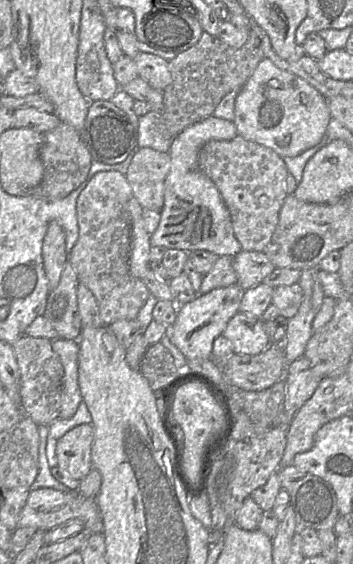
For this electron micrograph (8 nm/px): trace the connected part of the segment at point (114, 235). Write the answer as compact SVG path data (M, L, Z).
M102 171L93 176L77 199L79 234L69 254L68 262L77 275L78 283L84 284L96 298L99 315L104 325L111 325L121 319L136 319L139 310L150 295L143 281L133 277L129 271L131 222L127 212L127 203L132 197L133 192L125 175L117 171Z

